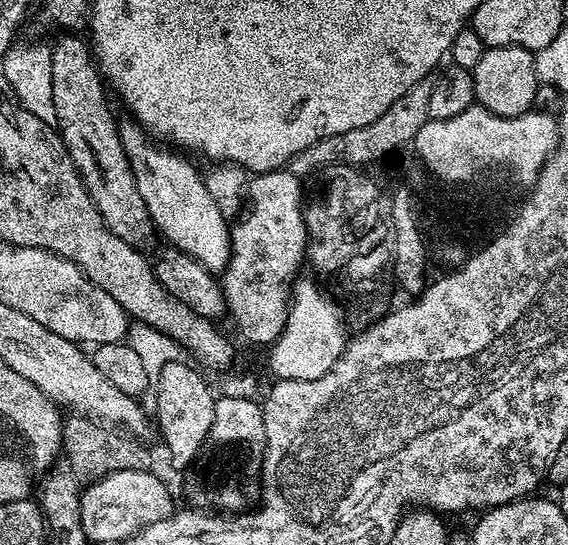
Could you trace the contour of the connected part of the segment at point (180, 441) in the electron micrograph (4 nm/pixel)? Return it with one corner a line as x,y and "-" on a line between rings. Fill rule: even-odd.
176,361
165,365
165,369
154,380
153,395
155,391
155,415
159,418
159,429
167,441
172,465
190,468
203,450
209,425
213,425
213,409
217,395
216,392
211,392
210,385
203,380
196,366
183,362

